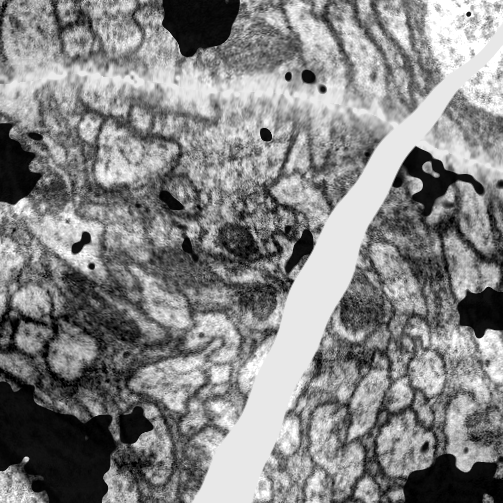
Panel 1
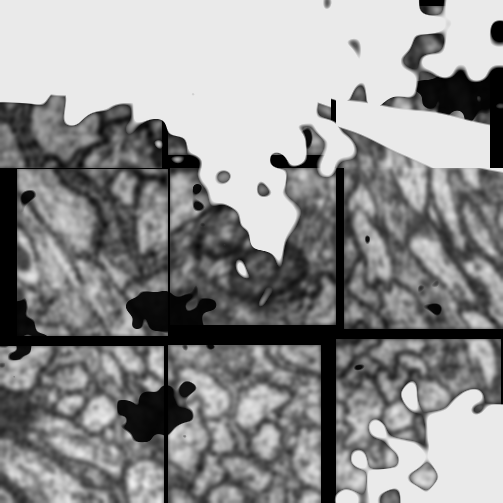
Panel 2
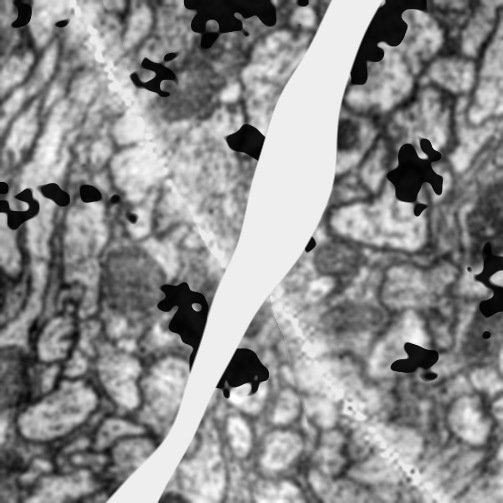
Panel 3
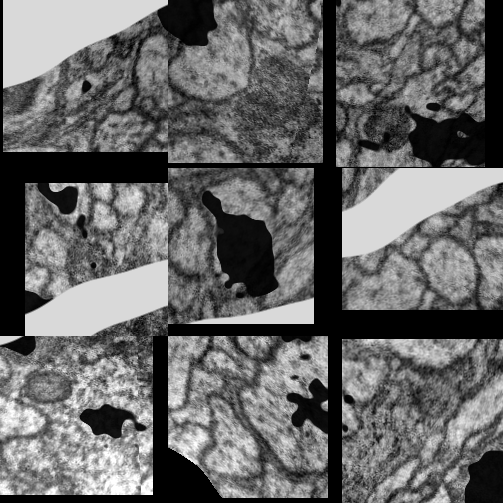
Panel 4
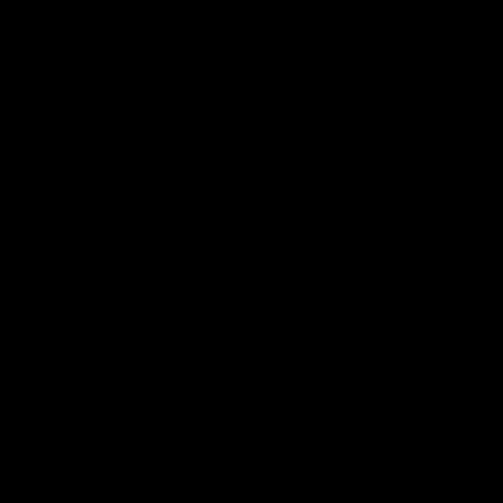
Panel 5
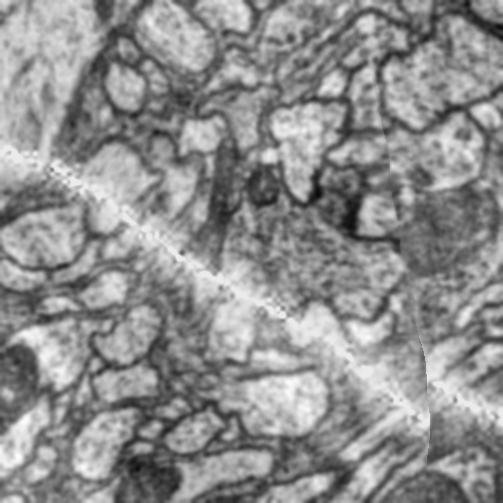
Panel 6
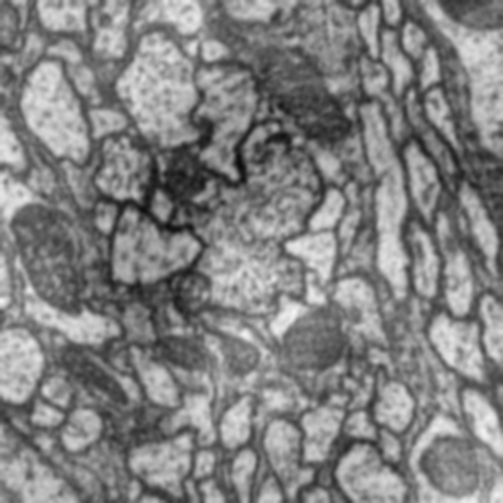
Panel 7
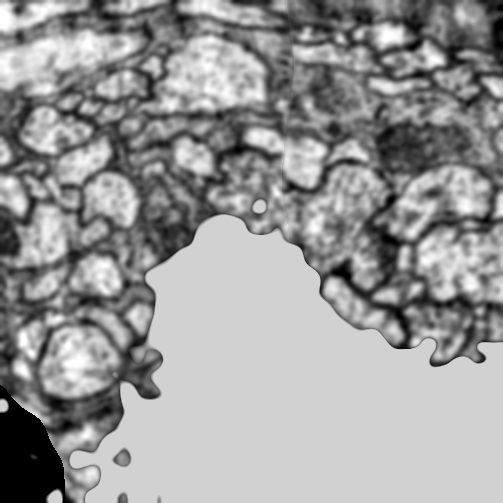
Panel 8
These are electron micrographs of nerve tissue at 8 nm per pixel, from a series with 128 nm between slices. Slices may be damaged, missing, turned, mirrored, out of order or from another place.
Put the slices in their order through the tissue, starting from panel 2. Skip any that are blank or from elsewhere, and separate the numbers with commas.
2, 1, 7, 3, 6, 8, 4

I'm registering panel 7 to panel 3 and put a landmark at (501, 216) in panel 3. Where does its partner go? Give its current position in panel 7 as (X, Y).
(37, 243)

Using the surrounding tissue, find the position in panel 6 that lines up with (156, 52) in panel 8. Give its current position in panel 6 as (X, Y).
(243, 442)

